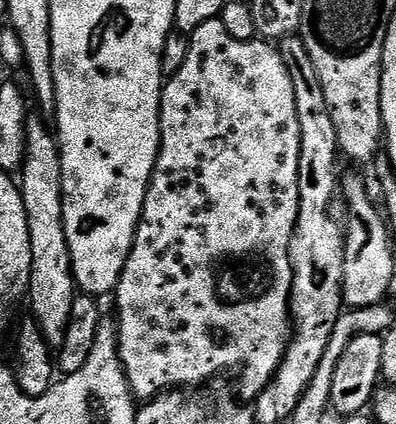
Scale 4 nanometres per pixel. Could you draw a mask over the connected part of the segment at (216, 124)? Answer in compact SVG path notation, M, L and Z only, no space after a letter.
M217 17L198 25L191 32L188 44L190 53L186 53L186 65L182 65L178 73L171 75L160 93L160 152L144 198L144 212L136 227L132 251L128 254L122 277L114 292L114 318L120 332L120 360L128 378L128 388L140 401L154 399L173 389L196 389L192 387L222 374L223 371L233 371L236 374L236 379L240 382L241 400L255 401L278 369L290 338L290 241L298 219L298 153L302 143L298 129L298 107L294 105L294 81L288 71L278 69L273 48L271 51L267 42L259 38L238 41L230 37L223 18Z

